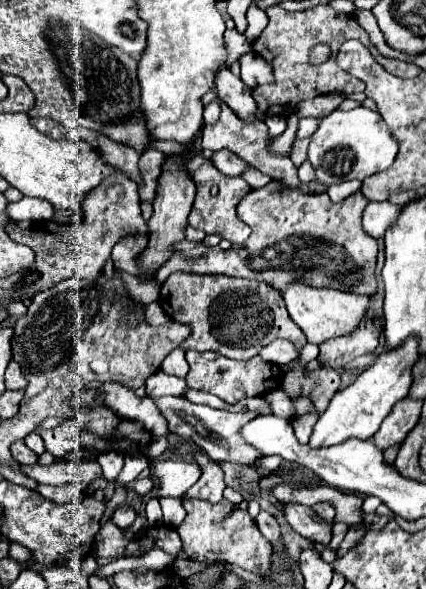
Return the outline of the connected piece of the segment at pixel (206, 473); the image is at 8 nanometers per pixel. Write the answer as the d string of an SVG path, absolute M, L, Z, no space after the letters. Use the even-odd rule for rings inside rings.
M197 453L195 455L197 465L201 467L201 477L199 481L183 495L183 497L195 497L195 499L207 499L209 503L221 503L223 491L225 491L225 483L221 479L221 467L217 463L213 463L207 455Z

